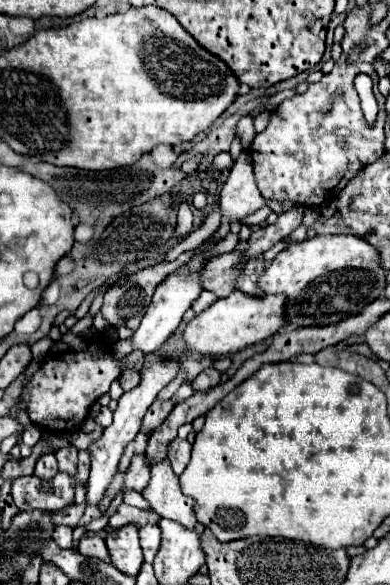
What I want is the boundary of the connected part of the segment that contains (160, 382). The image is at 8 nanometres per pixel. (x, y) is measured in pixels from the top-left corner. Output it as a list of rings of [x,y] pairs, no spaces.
[[[166,359],[166,361],[154,363],[154,365],[142,375],[140,385],[136,385],[134,389],[130,389],[128,393],[124,393],[124,395],[120,397],[118,407],[116,407],[116,411],[114,411],[114,423],[112,423],[110,427],[106,427],[104,433],[102,433],[102,437],[88,447],[90,457],[92,457],[92,469],[90,469],[90,479],[88,479],[88,487],[86,487],[86,489],[88,489],[88,493],[86,493],[86,503],[88,503],[88,507],[98,507],[98,503],[100,503],[100,499],[104,497],[104,493],[106,493],[112,477],[114,477],[116,471],[118,471],[118,463],[120,463],[120,457],[122,457],[126,445],[138,435],[142,417],[146,415],[148,407],[154,403],[158,391],[160,391],[162,387],[166,387],[166,385],[176,377],[176,373],[178,373],[176,369],[178,369],[178,367],[176,367],[176,361],[174,361],[174,359]]]

